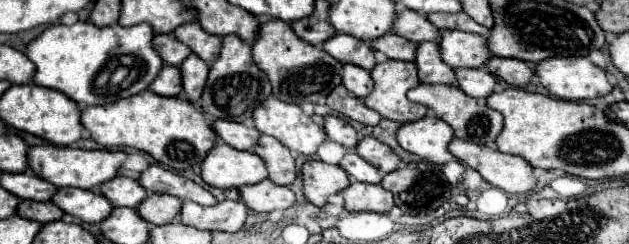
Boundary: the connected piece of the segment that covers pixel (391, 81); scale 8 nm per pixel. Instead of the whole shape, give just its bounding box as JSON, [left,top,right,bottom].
[364,61,430,123]

